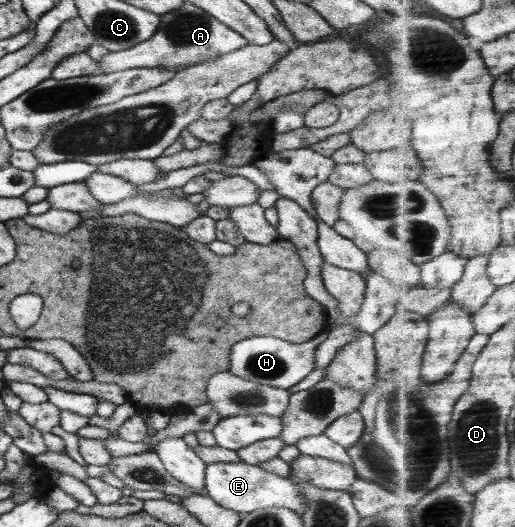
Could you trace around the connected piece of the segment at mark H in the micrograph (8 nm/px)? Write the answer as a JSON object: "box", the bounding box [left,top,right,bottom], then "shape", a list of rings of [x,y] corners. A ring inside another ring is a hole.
{"box":[229,328,329,390],"shape":[[[327,328],[304,343],[290,343],[274,336],[254,336],[237,341],[230,353],[229,371],[256,383],[288,390],[315,369],[316,347],[326,339],[329,331]]]}

